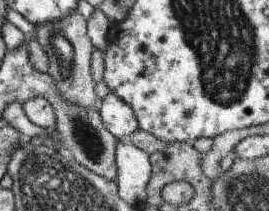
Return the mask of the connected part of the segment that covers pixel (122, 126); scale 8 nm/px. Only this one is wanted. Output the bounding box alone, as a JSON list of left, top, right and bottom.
[97,92,138,138]

